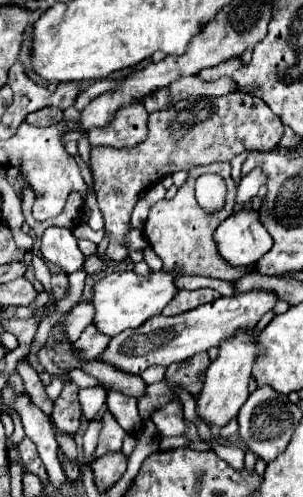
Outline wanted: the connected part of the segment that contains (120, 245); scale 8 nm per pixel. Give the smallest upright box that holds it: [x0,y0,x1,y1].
[89,92,283,262]

